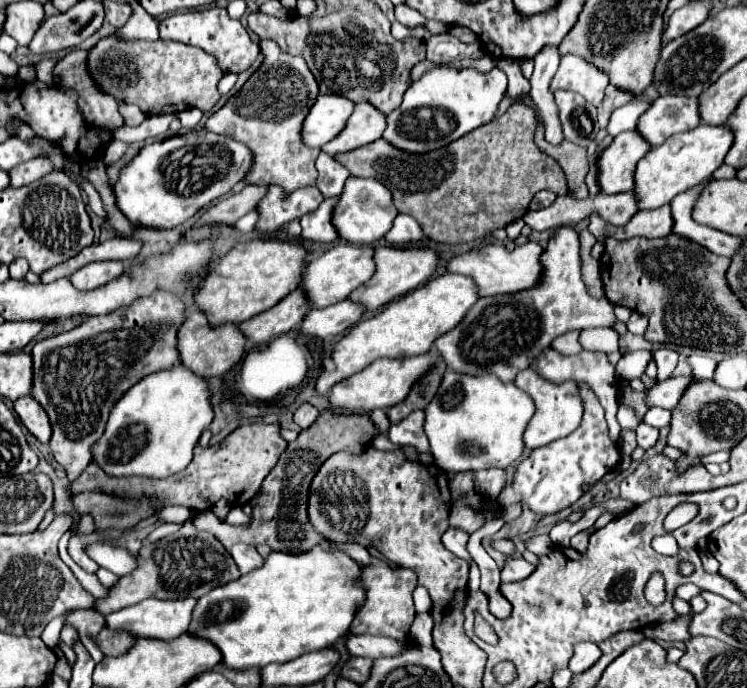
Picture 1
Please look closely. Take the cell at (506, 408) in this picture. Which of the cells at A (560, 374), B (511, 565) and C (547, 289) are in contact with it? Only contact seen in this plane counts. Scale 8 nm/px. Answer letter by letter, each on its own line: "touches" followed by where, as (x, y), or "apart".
A: apart
B: apart
C: touches (480, 375)

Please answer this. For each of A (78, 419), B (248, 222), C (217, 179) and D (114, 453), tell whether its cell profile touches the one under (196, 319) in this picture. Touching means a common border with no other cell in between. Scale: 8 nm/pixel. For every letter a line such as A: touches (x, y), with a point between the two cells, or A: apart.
A: touches (176, 335)
B: apart
C: apart
D: touches (191, 371)

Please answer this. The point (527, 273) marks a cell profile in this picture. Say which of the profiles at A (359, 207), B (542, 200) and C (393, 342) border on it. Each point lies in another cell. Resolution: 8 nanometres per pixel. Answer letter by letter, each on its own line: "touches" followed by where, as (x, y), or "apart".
A: apart
B: apart
C: touches (467, 277)

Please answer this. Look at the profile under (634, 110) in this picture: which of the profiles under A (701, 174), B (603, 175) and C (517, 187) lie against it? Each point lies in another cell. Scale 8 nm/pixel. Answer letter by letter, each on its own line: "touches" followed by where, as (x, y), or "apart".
A: apart
B: touches (623, 131)
C: apart

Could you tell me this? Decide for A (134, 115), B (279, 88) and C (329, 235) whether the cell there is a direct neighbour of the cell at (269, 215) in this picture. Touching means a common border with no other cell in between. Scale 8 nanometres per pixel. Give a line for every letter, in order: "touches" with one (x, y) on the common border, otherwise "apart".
A: apart
B: touches (292, 191)
C: touches (312, 211)

